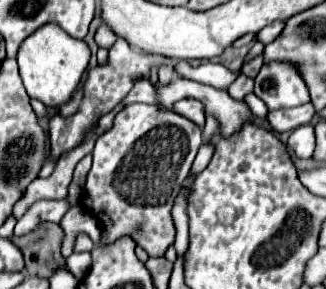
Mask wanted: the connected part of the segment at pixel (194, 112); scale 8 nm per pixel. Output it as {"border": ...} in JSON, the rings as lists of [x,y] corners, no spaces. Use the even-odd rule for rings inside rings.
{"border":[[[194,98],[178,100],[178,102],[172,106],[172,110],[176,110],[176,114],[192,120],[192,122],[198,124],[200,128],[204,126],[204,118],[206,118],[206,116],[204,116],[204,108],[202,108],[202,104],[200,104],[198,100],[194,100]]]}

